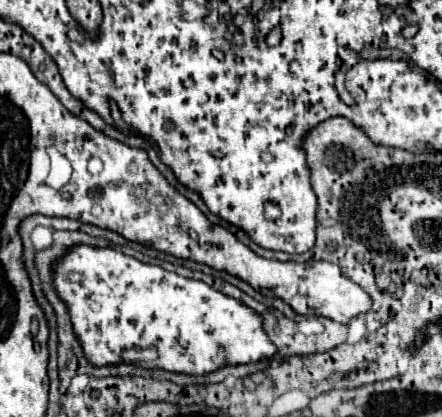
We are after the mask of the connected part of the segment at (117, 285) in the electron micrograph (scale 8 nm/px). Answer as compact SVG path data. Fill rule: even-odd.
M88 245L74 247L64 259L56 263L54 287L70 309L74 331L92 365L120 363L124 361L122 355L126 349L136 345L152 349L154 345L158 353L154 367L188 375L204 375L224 365L254 363L272 357L276 353L276 347L268 341L268 335L262 329L262 317L252 309L248 309L244 303L226 297L224 293L216 291L204 281L180 277L158 265L142 263L110 247L104 249Z

